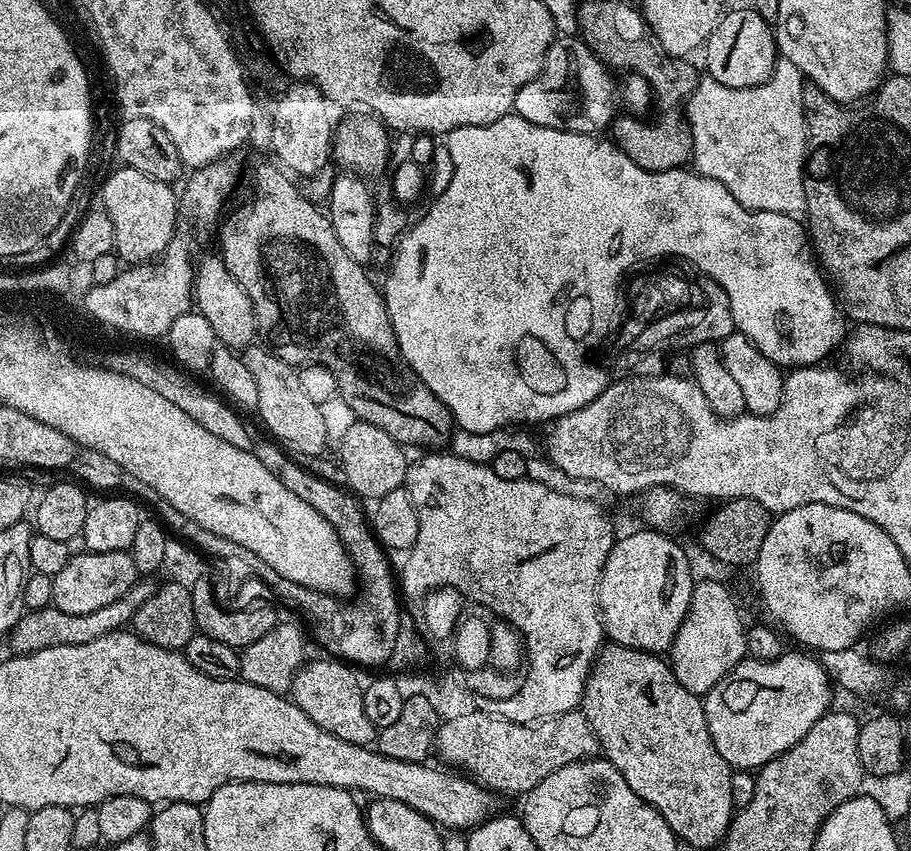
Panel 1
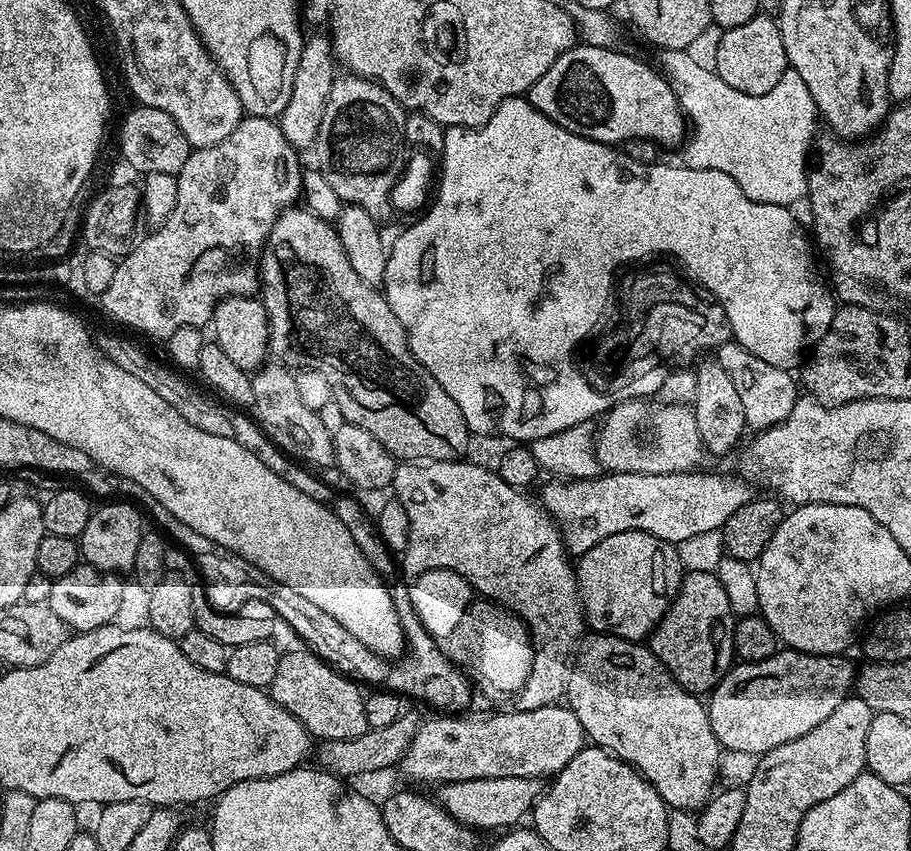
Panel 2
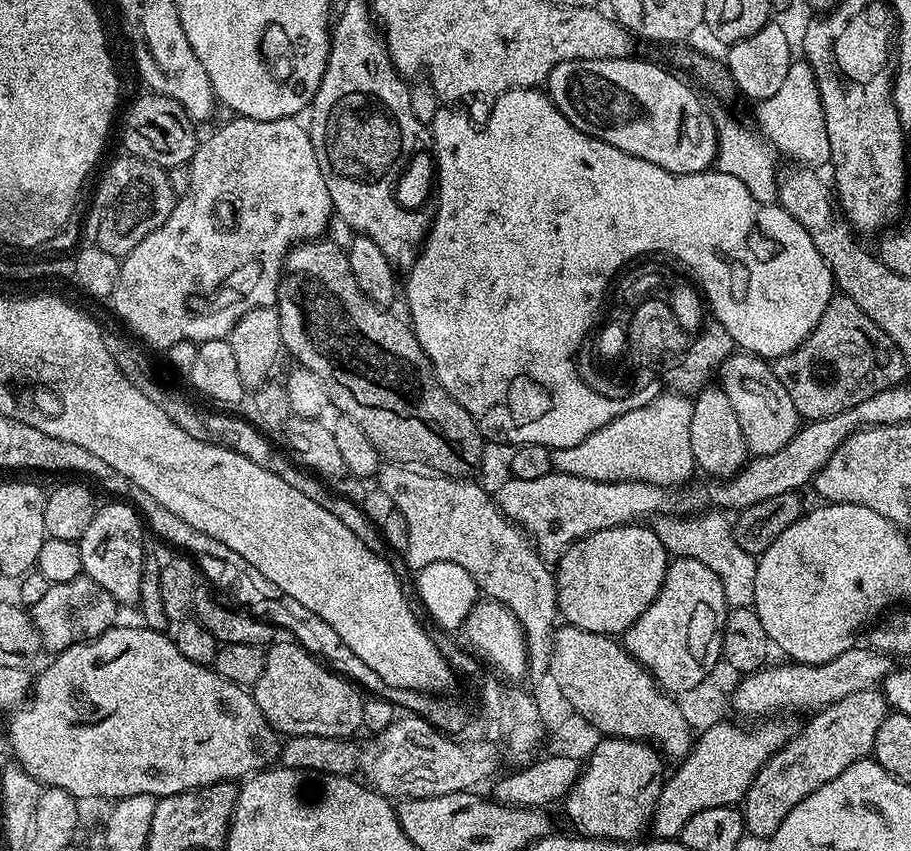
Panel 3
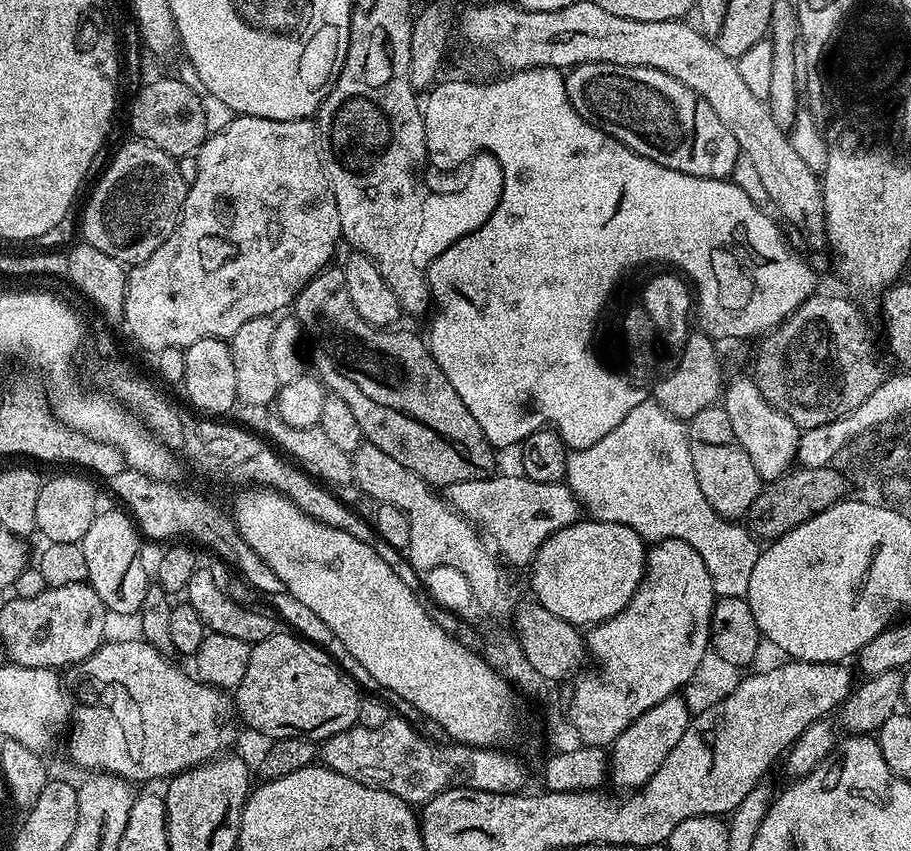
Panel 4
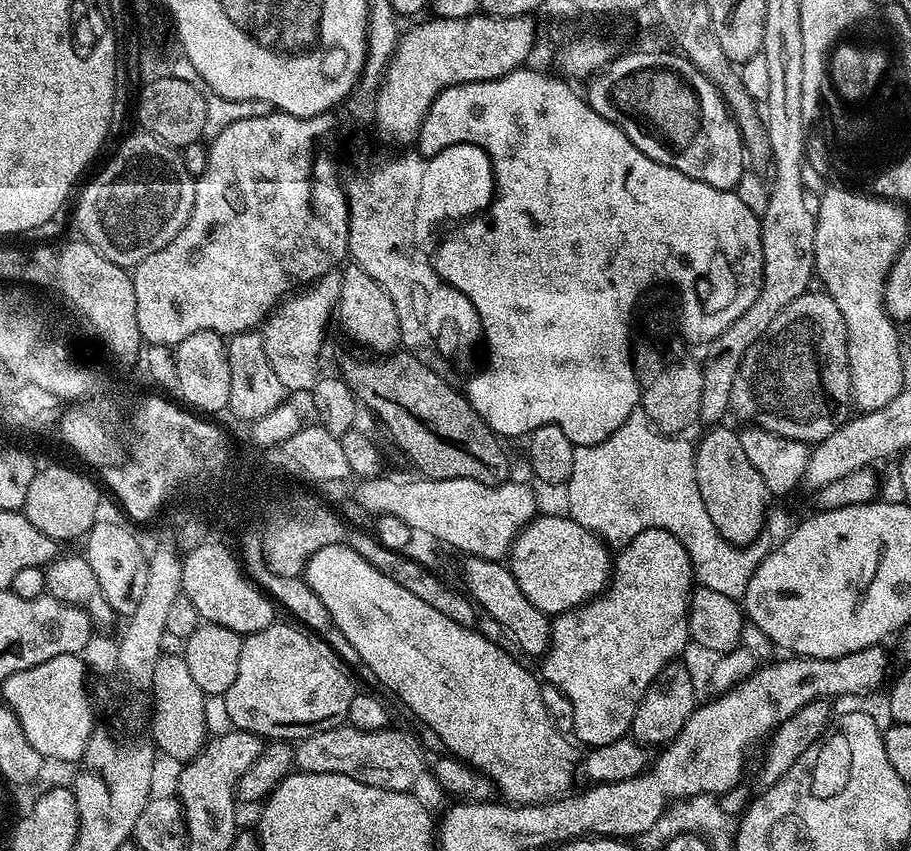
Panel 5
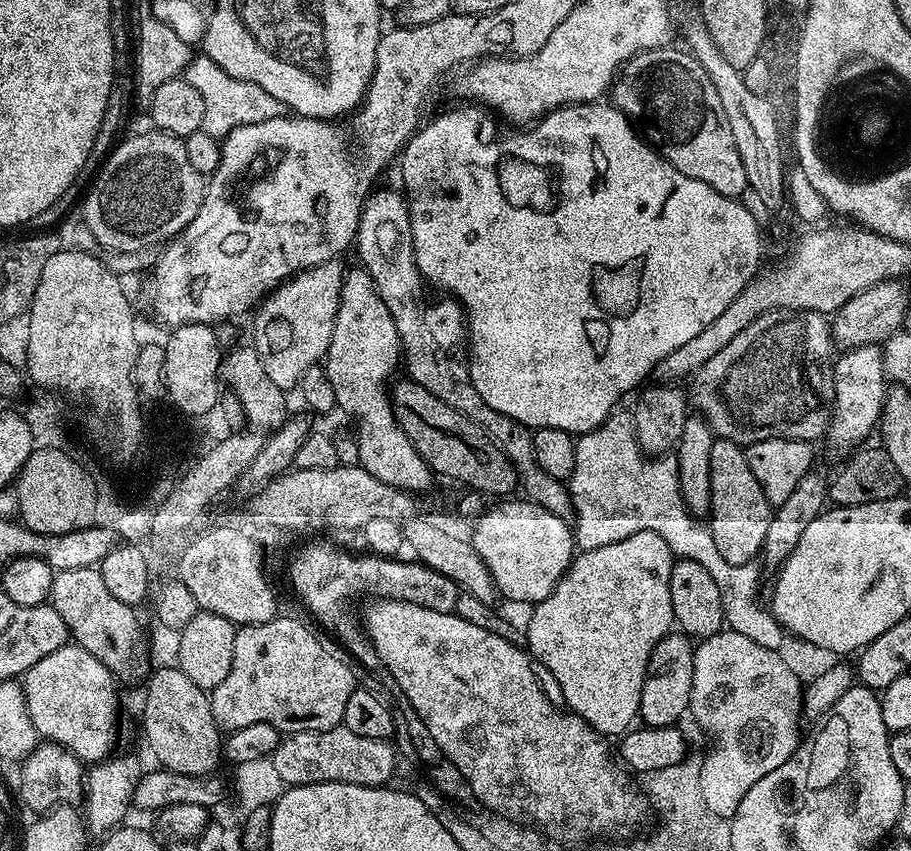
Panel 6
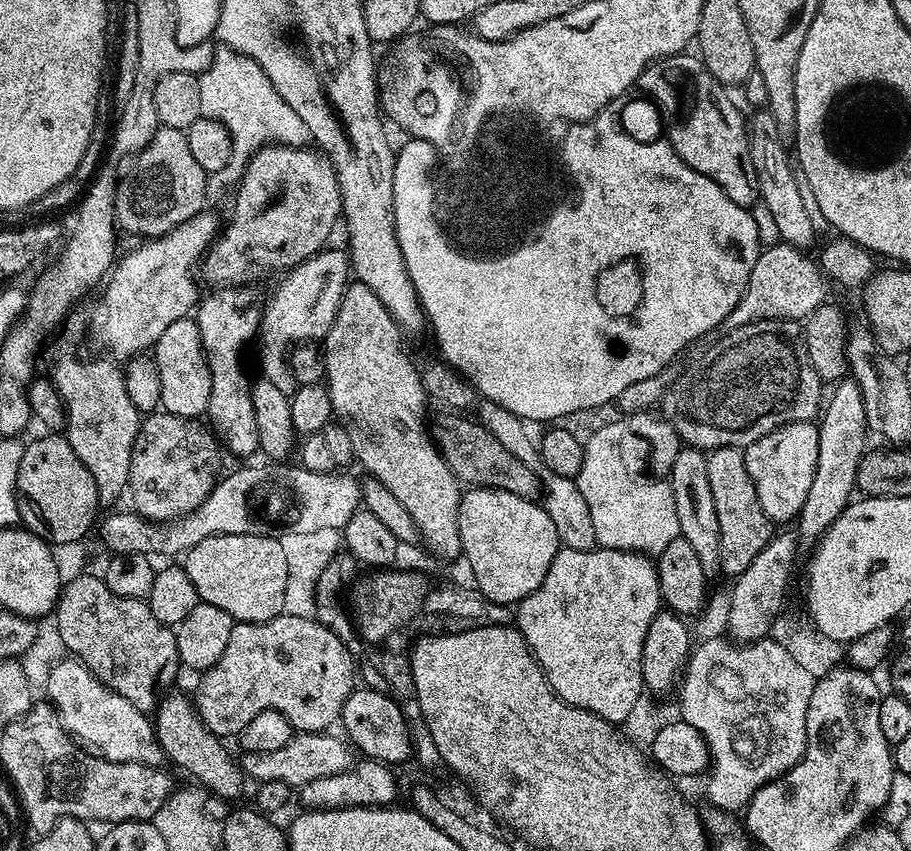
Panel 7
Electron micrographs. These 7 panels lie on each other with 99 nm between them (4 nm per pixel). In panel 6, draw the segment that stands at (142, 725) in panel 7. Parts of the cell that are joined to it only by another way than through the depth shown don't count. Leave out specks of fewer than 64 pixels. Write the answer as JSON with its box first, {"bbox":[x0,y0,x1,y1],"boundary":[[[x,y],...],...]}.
{"bbox":[22,642,116,762],"boundary":[[[74,642],[64,644],[58,650],[46,654],[42,662],[34,662],[30,670],[22,677],[26,706],[30,710],[30,718],[34,722],[37,733],[45,741],[61,744],[70,750],[81,762],[99,762],[113,755],[112,743],[116,740],[116,684],[112,671],[94,654],[82,650]]]}

